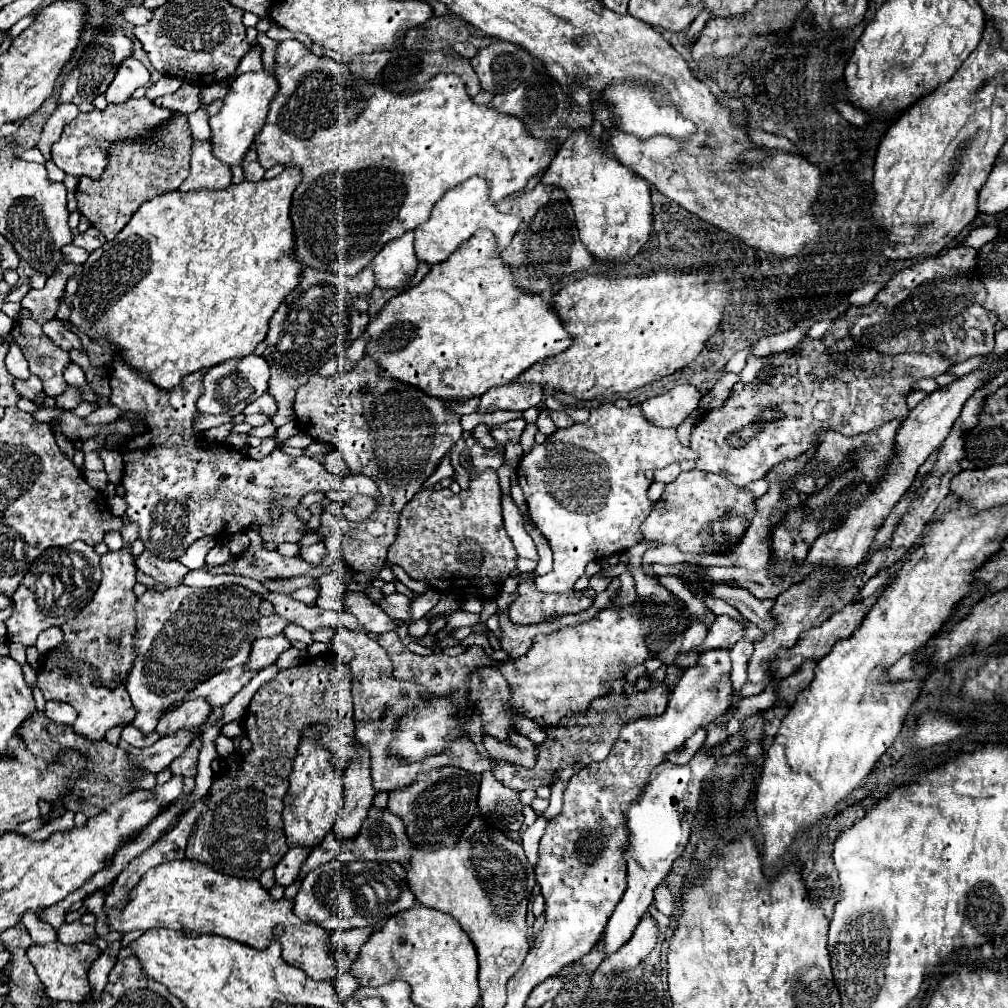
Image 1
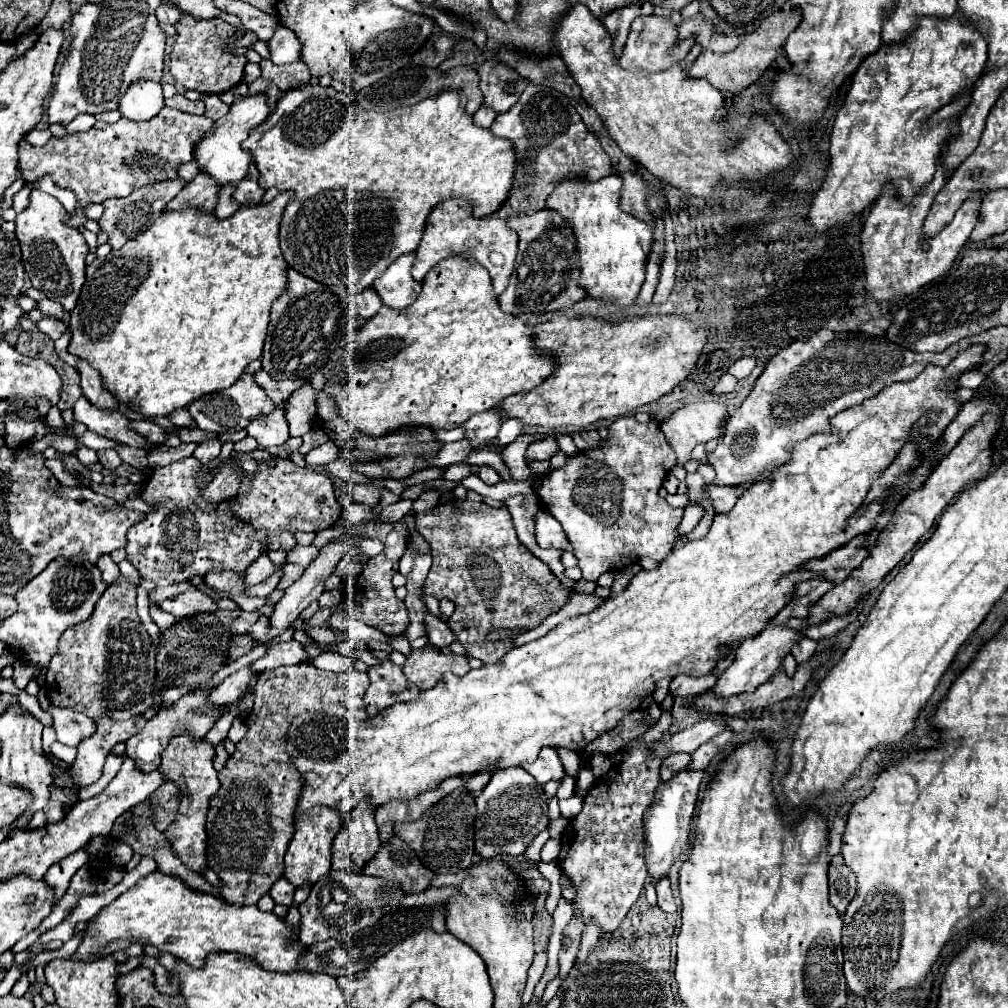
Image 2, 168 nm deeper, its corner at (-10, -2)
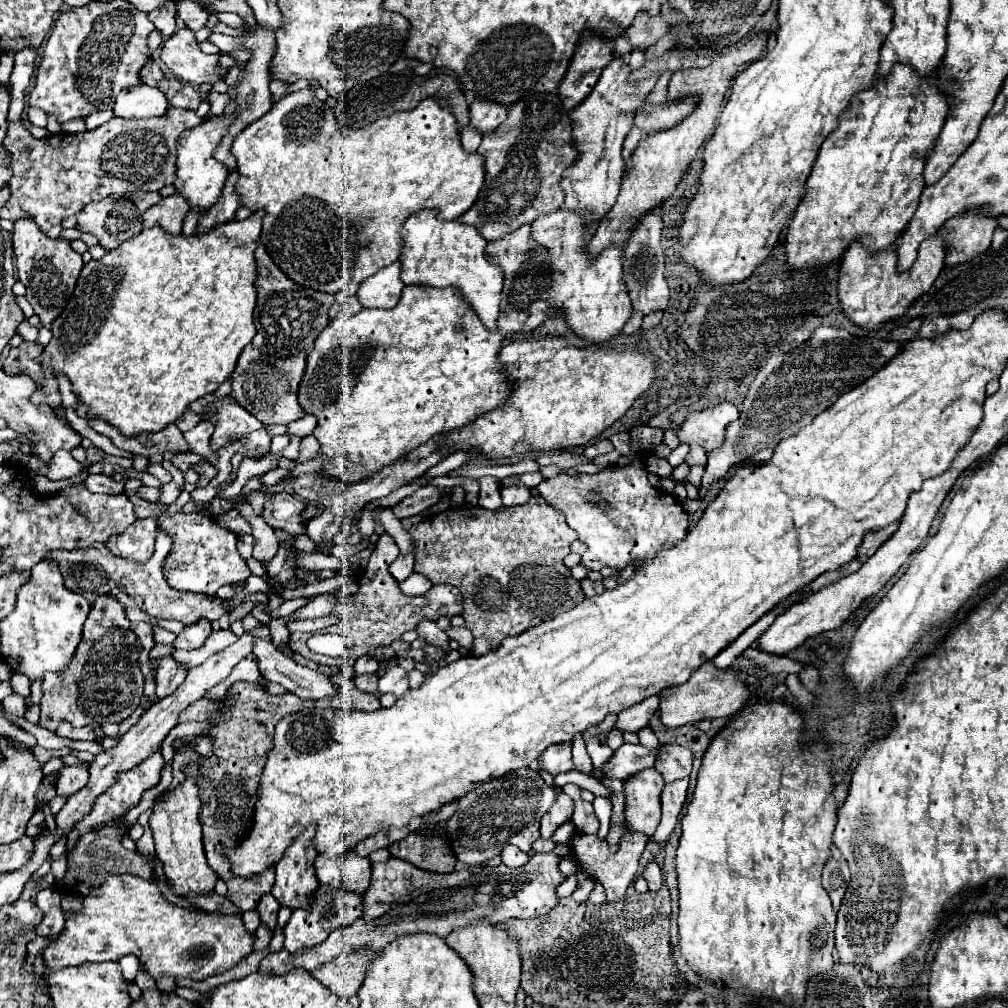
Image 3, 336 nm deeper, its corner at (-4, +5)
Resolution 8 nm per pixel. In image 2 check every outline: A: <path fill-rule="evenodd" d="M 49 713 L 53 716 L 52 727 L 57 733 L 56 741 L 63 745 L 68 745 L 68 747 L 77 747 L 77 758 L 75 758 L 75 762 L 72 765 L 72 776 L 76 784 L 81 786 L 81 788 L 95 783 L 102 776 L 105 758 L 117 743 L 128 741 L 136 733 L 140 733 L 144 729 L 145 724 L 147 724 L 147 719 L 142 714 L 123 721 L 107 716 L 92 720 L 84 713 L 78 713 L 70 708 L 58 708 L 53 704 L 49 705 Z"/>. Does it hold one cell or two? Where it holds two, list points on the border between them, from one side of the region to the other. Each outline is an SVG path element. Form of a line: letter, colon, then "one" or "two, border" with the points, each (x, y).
A: two, border (94, 720), (94, 730), (78, 746)

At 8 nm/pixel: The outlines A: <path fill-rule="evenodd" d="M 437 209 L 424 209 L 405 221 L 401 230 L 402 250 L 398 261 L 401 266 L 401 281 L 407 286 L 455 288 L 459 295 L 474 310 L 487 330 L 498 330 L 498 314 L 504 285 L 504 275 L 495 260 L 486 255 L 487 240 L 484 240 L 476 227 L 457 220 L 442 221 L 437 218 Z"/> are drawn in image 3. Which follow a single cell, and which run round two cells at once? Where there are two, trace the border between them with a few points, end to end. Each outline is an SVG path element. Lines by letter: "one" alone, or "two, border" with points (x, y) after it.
A: one

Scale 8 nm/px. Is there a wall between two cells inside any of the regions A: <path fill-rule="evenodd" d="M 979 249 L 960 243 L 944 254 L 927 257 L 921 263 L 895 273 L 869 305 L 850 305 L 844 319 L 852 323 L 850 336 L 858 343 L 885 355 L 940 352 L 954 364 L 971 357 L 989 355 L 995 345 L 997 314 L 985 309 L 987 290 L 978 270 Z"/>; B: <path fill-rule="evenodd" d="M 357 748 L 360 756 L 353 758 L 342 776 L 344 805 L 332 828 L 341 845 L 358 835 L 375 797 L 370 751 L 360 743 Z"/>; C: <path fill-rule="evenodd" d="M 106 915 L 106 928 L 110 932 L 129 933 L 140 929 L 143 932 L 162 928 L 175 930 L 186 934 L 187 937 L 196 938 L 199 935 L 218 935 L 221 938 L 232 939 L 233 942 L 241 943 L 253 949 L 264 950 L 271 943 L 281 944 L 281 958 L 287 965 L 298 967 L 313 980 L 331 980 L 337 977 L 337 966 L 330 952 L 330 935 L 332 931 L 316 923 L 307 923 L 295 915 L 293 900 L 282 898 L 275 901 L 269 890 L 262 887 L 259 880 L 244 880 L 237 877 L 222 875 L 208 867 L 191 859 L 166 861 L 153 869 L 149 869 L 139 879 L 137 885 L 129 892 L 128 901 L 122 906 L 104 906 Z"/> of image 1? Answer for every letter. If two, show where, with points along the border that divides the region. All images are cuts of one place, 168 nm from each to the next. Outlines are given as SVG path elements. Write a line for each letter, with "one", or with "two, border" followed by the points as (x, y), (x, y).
A: one
B: one
C: one

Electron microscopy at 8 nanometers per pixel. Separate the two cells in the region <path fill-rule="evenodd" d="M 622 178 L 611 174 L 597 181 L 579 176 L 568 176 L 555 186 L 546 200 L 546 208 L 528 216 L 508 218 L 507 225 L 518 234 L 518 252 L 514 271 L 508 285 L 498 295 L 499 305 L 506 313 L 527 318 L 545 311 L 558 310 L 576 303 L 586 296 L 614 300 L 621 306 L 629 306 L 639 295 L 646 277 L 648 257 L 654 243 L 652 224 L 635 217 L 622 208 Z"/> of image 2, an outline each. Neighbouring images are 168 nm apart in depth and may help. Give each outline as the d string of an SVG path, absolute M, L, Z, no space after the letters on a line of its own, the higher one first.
M611 174L597 181L568 176L555 186L546 200L546 208L554 209L576 235L580 258L580 285L588 296L614 300L629 306L639 295L646 277L648 257L654 243L652 224L622 208L622 178Z
M540 209L528 216L508 218L507 225L518 234L518 252L514 271L508 285L498 295L499 305L506 313L527 318L536 317L545 311L558 310L588 296L580 285L581 269L576 235L562 216L554 209Z

